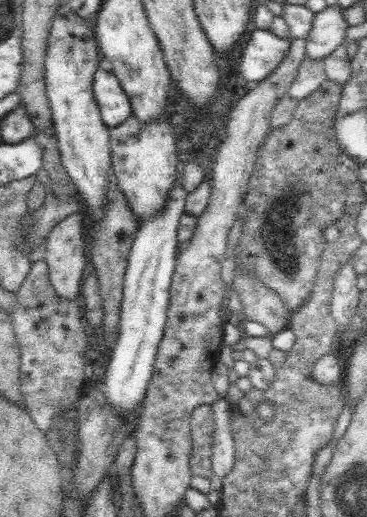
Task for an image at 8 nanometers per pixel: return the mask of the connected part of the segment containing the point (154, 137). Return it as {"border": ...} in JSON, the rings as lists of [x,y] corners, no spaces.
{"border":[[[132,114],[110,132],[113,175],[138,222],[153,218],[167,204],[178,174],[179,139],[165,116],[162,114],[153,122],[140,122]]]}

